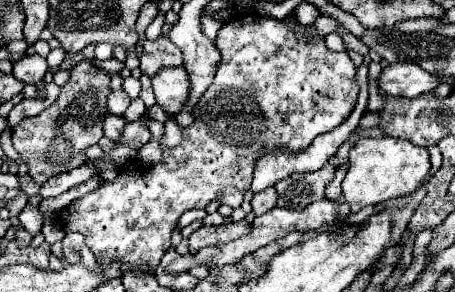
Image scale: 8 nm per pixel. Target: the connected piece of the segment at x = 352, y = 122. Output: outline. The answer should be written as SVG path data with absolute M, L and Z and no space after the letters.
M361 65L361 67L359 67L359 71L357 71L357 85L359 85L359 99L357 99L357 105L355 105L351 117L349 117L345 123L341 123L337 129L333 129L333 131L329 131L329 133L319 135L307 149L303 149L303 151L299 151L299 153L273 151L273 153L263 155L263 157L257 161L255 173L253 173L253 185L251 185L251 191L253 191L253 193L265 191L267 187L273 187L277 181L281 181L281 179L285 179L285 177L289 177L289 175L293 175L293 173L309 173L309 171L315 171L315 169L319 169L321 165L325 165L325 163L337 153L337 149L343 145L343 141L357 129L359 119L361 119L361 115L363 115L365 109L367 109L367 97L365 97L365 93L367 93L367 65Z

